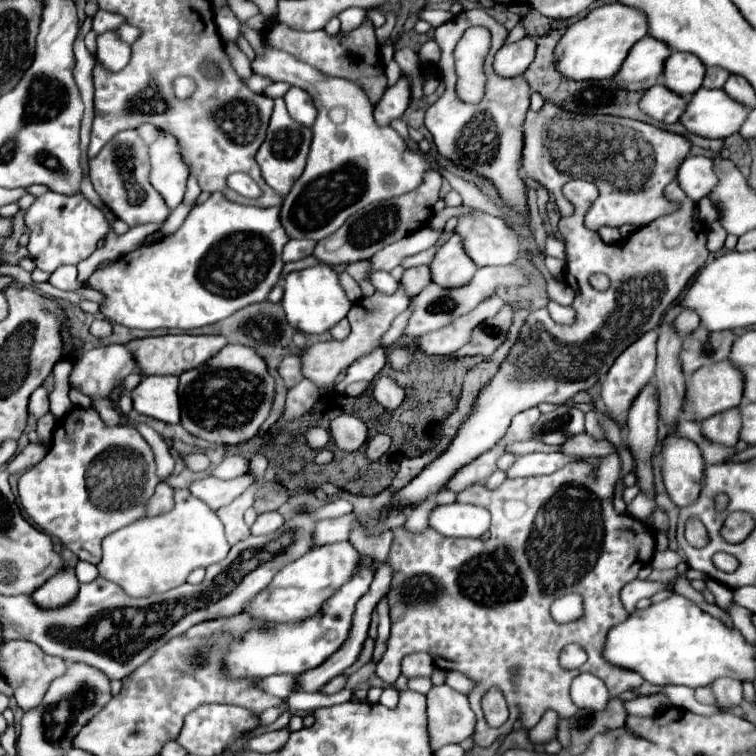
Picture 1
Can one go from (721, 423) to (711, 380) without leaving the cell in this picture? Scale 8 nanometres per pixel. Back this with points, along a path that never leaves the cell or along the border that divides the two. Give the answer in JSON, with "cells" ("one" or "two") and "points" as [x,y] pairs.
{"cells":"two","points":[[699,423],[702,423],[704,420],[707,420],[712,416],[716,416],[716,414],[726,412],[726,410],[731,410],[732,408],[739,407]]}

